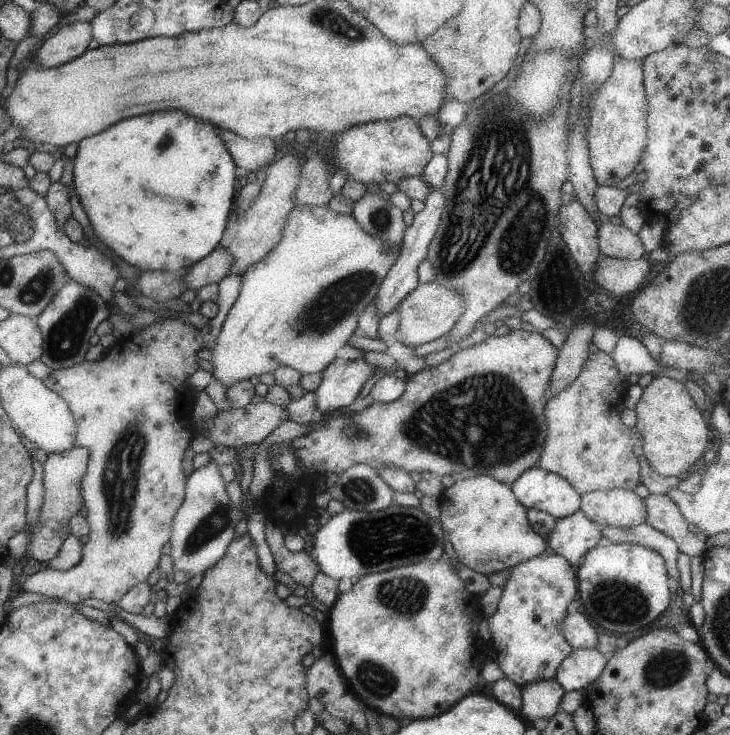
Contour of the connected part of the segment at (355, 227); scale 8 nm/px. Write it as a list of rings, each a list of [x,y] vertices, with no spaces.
[[[328,204],[323,206],[305,206],[299,205],[295,209],[289,219],[286,220],[286,226],[284,226],[285,236],[283,237],[270,253],[266,256],[262,256],[255,264],[252,264],[246,273],[244,278],[242,278],[242,287],[240,288],[240,294],[238,294],[238,299],[234,302],[234,306],[230,308],[230,312],[224,320],[224,326],[220,330],[220,336],[218,336],[216,346],[212,351],[212,358],[210,358],[210,363],[212,364],[212,377],[216,378],[222,386],[226,389],[230,388],[232,384],[237,384],[242,382],[242,380],[249,380],[253,376],[260,377],[262,374],[269,372],[274,373],[274,370],[278,366],[290,366],[294,370],[298,370],[300,374],[320,374],[333,361],[336,359],[336,353],[338,350],[346,345],[346,342],[350,340],[350,336],[357,330],[358,318],[360,314],[364,312],[364,308],[377,298],[378,292],[381,290],[381,284],[385,280],[386,276],[389,275],[390,270],[393,268],[394,264],[397,263],[398,256],[401,255],[400,249],[390,250],[386,246],[386,242],[378,238],[378,236],[372,236],[366,232],[353,214],[336,214],[334,210],[330,210]]]

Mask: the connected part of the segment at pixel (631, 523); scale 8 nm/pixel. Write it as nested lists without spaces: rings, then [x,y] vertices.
[[[612,488],[582,494],[581,511],[590,521],[616,528],[632,528],[646,523],[649,508],[635,490]]]

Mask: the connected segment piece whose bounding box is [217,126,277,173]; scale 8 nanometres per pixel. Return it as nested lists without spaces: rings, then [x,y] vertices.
[[[218,126],[217,129],[241,172],[266,171],[277,160],[277,150],[273,139],[267,137],[246,139],[234,132],[220,129]]]

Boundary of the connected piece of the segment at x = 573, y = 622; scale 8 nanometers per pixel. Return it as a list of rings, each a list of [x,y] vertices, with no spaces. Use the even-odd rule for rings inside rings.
[[[580,608],[571,611],[570,616],[566,616],[562,632],[574,649],[595,649],[598,644],[599,632],[596,632],[596,628],[592,628],[592,624],[584,614],[580,614]]]

